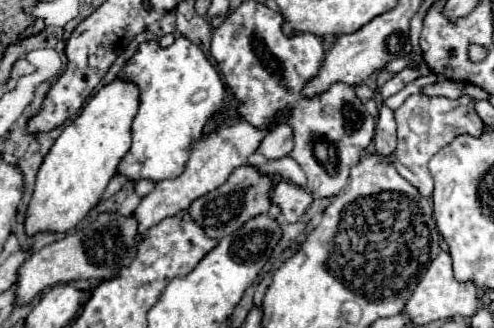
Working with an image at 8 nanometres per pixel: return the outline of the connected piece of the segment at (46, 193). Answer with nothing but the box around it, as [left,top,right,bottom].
[23,79,139,237]

